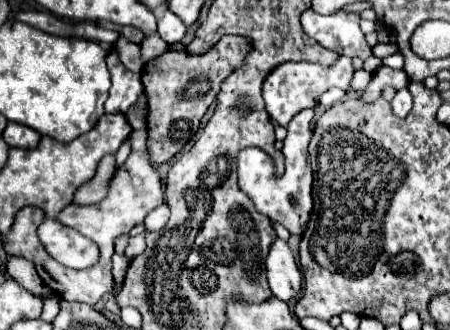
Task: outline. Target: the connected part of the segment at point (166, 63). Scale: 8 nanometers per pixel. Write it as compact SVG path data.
M224 37L208 53L190 55L186 51L166 51L164 55L160 55L144 65L142 83L144 83L144 93L148 97L148 123L146 123L146 127L148 127L148 155L150 155L152 165L168 163L172 157L176 157L182 151L182 147L198 131L200 119L204 117L206 109L216 99L216 95L220 91L220 83L226 79L226 75L230 75L230 71L234 71L234 67L240 67L240 63L248 51L250 51L248 39Z

